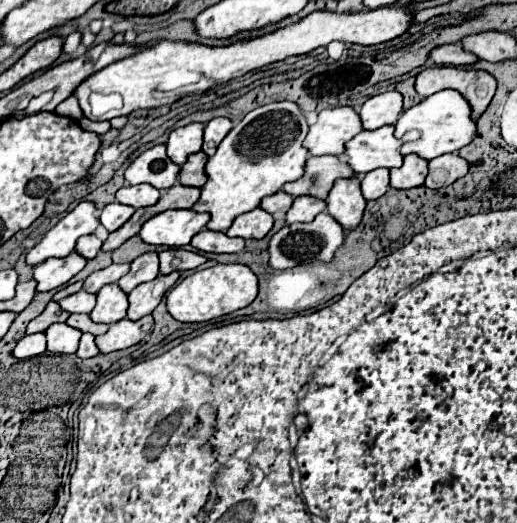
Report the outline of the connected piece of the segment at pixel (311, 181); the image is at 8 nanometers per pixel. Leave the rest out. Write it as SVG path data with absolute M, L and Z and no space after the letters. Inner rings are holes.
M310 155L306 161L304 177L300 177L298 181L286 183L282 189L292 197L314 195L318 199L326 199L336 179L352 177L352 175L354 175L352 167L334 155L324 155L324 157Z

